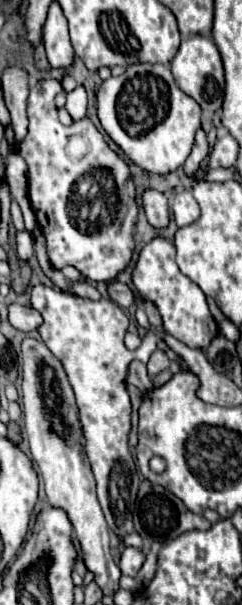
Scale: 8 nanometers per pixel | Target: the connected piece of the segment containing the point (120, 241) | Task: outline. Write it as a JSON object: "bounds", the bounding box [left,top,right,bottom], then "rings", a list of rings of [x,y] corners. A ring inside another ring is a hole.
{"bounds":[21,78,137,282],"rings":[[[53,78],[39,80],[35,86],[31,86],[29,94],[29,132],[21,142],[21,156],[25,158],[29,166],[27,184],[29,184],[29,200],[33,204],[37,226],[41,228],[45,242],[47,242],[47,254],[49,260],[55,264],[55,268],[63,268],[67,264],[75,266],[87,280],[93,282],[111,282],[121,270],[127,268],[133,256],[133,224],[137,218],[137,206],[135,206],[135,184],[129,178],[129,168],[121,156],[117,156],[99,130],[91,124],[89,118],[83,118],[81,122],[73,126],[63,126],[57,116],[55,108],[55,96],[63,90],[61,84]],[[69,134],[89,134],[91,152],[89,158],[71,162],[65,154],[65,144]]]}

